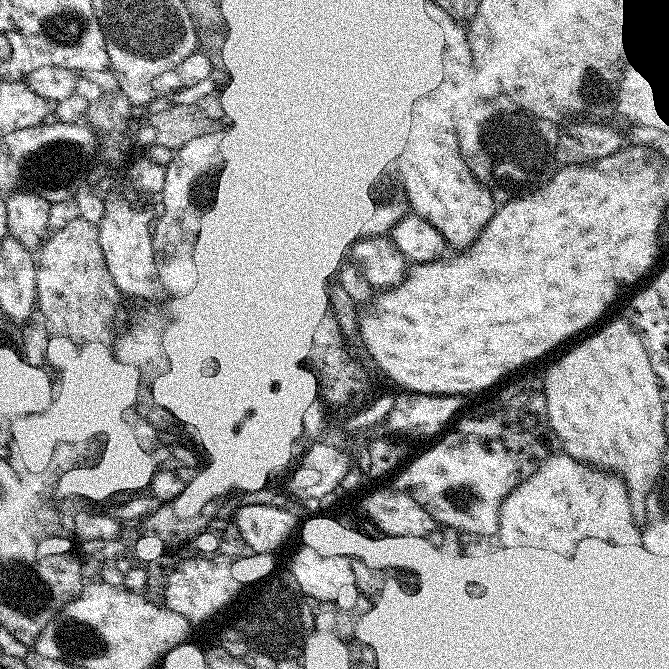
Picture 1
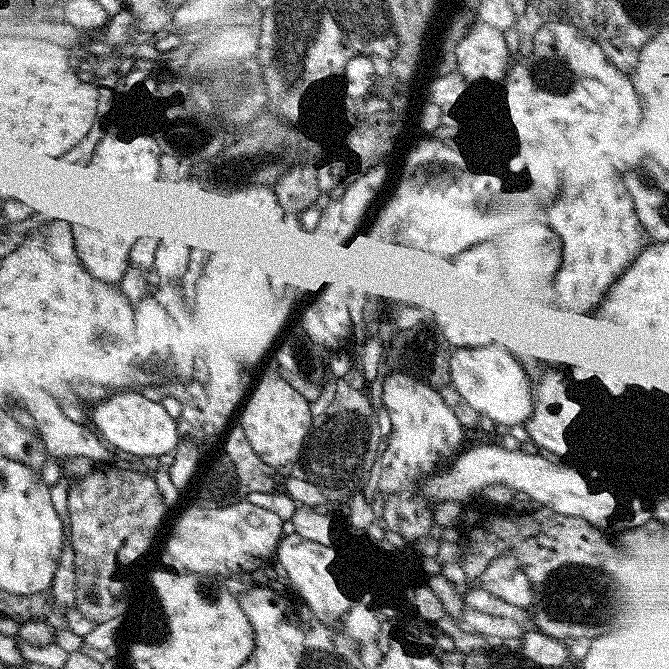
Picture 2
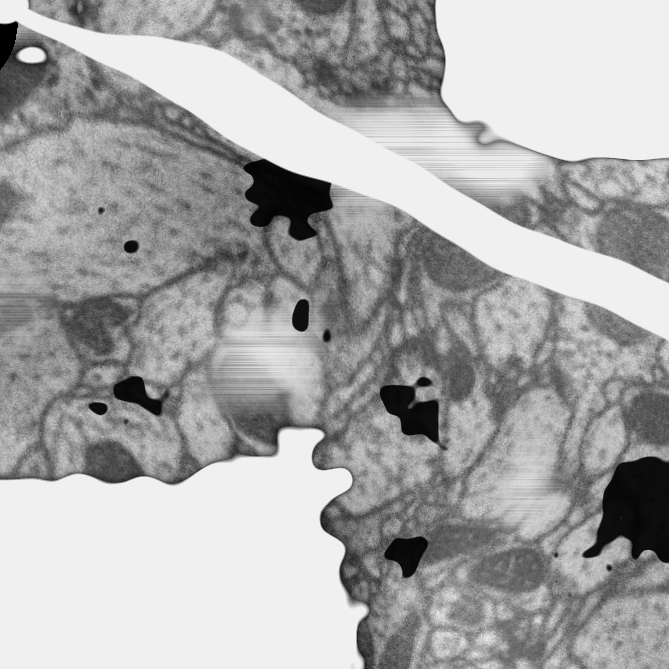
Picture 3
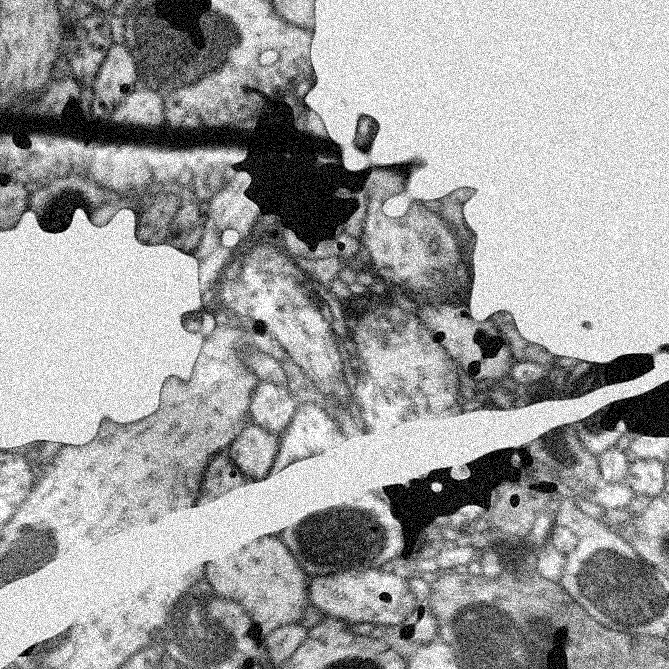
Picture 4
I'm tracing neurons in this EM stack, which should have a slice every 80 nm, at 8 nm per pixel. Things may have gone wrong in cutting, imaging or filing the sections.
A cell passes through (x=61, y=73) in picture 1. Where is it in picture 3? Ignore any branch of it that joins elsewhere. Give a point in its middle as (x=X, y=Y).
(x=444, y=643)

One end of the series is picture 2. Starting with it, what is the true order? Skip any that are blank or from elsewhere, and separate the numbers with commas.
2, 3, 4, 1

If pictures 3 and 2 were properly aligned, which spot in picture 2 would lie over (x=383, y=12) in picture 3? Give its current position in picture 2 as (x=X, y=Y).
(x=493, y=605)

